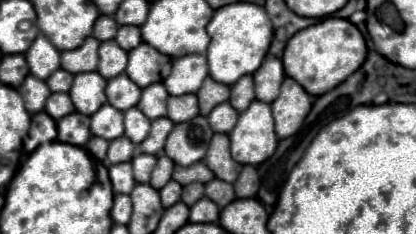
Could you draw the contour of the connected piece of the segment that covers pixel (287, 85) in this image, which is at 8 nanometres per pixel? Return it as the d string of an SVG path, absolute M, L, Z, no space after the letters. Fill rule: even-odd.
M286 77L278 99L272 103L272 115L278 139L286 139L298 133L306 115L310 113L310 107L312 107L312 97L296 81Z

